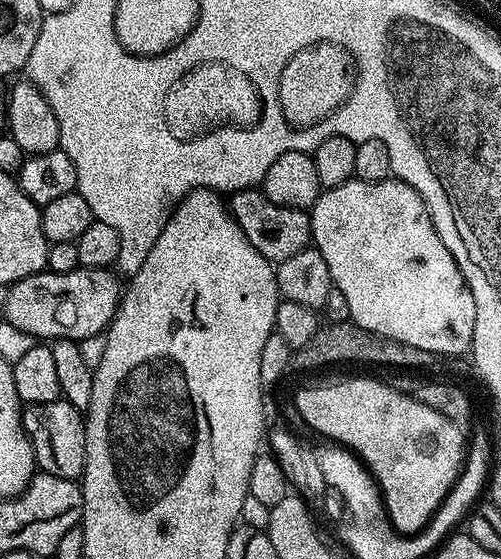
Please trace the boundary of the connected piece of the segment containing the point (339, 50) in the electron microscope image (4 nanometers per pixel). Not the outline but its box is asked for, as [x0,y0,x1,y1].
[274,39,362,135]

